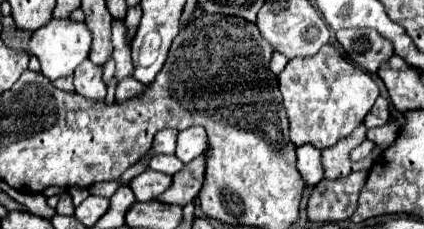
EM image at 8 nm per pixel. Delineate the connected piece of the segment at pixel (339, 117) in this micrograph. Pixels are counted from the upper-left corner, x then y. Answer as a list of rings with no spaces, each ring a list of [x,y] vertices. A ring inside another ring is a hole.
[[[325,45],[313,57],[297,57],[287,63],[279,73],[279,91],[289,119],[289,139],[295,147],[313,145],[323,151],[333,147],[339,139],[347,137],[379,97],[379,87],[371,75],[353,67],[333,45]]]

